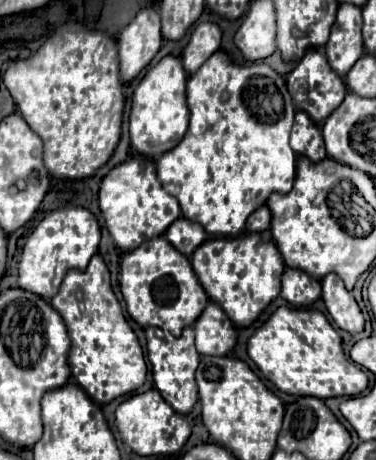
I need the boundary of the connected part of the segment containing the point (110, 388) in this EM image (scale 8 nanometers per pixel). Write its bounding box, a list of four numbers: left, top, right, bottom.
[51,254,147,404]

